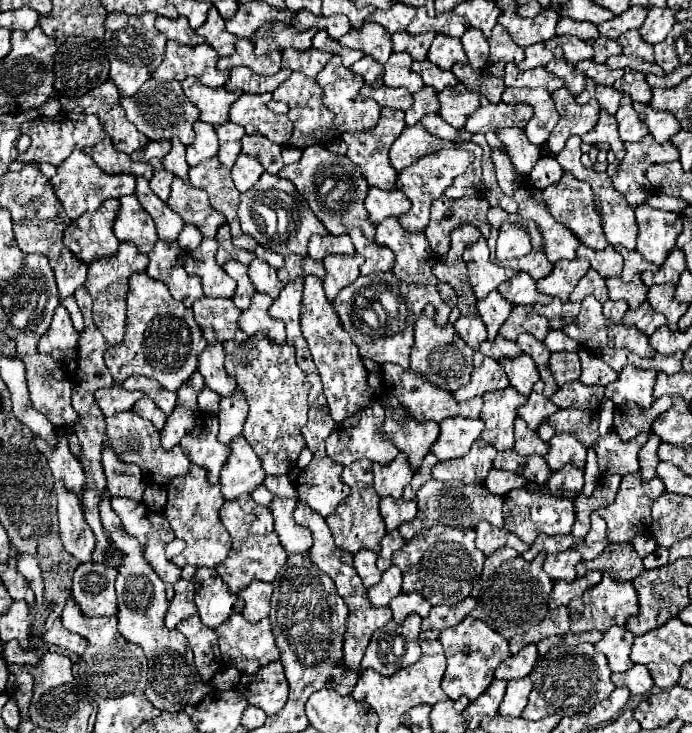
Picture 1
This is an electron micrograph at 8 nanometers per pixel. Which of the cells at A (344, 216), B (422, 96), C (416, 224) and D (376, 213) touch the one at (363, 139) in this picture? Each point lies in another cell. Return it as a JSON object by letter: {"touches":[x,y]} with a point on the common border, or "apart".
{"A":{"touches":[359,168]},"B":{"touches":[403,118]},"C":{"touches":[396,180]},"D":{"touches":[382,188]}}

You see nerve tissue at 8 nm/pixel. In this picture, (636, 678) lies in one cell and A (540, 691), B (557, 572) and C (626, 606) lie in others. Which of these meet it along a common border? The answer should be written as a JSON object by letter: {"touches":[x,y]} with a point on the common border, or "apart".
{"A":{"touches":[612,680]},"B":"apart","C":"apart"}

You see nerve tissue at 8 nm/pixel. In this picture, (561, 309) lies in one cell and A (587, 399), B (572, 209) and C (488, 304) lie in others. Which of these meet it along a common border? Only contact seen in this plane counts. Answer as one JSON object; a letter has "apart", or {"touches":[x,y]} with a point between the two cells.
{"A":"apart","B":"apart","C":"apart"}

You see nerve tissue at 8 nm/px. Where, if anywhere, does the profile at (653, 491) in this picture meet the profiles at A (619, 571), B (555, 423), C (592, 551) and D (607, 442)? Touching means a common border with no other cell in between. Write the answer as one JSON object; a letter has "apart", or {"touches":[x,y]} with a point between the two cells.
{"A":{"touches":[620,542]},"B":"apart","C":{"touches":[606,525]},"D":{"touches":[630,473]}}

